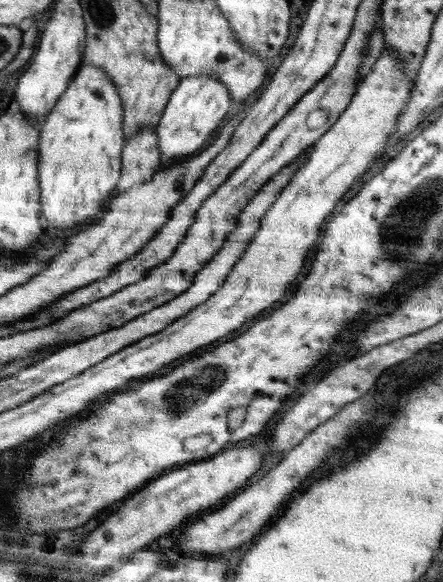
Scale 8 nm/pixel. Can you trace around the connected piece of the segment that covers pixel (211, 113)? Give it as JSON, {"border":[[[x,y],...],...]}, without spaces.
{"border":[[[198,74],[180,80],[156,125],[161,157],[165,157],[165,161],[181,163],[197,155],[225,117],[231,102],[227,87],[212,74],[211,77],[209,74]]]}

